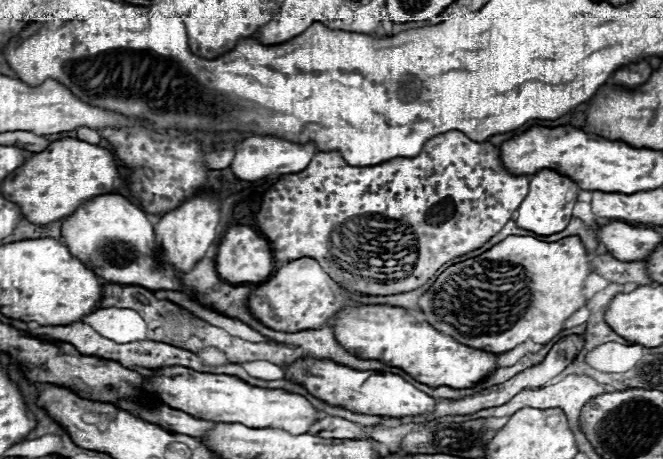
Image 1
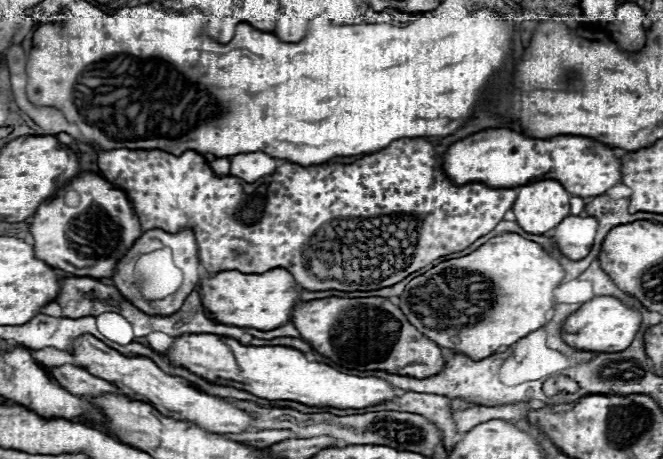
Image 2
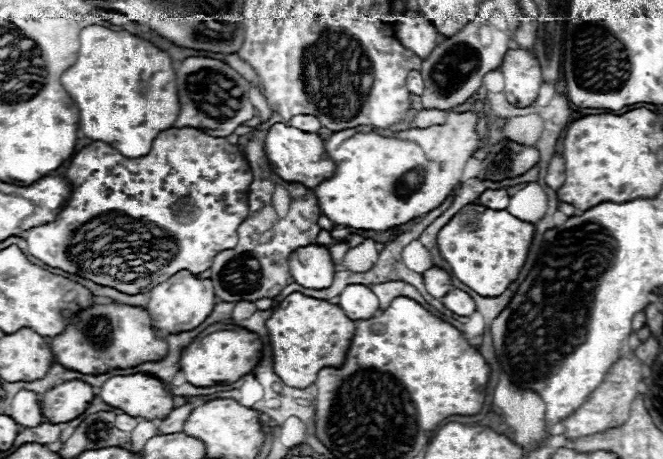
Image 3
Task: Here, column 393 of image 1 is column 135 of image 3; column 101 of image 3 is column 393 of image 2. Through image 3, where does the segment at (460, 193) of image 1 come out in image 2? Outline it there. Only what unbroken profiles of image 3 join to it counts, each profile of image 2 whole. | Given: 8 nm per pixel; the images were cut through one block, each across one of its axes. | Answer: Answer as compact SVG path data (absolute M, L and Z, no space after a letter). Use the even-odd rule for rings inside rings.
M414 138L414 140L396 140L392 142L388 148L362 156L360 160L354 160L352 164L332 164L328 170L328 164L314 164L314 166L294 166L290 162L282 164L286 168L276 168L272 174L272 182L268 184L268 202L264 208L264 216L258 224L254 226L242 226L236 222L234 216L235 211L243 203L243 189L238 178L234 176L216 176L214 170L210 168L210 164L206 162L206 158L198 152L186 150L182 156L174 156L170 152L164 150L128 150L128 148L120 148L120 150L108 150L108 152L98 152L98 168L102 172L102 176L114 184L116 188L124 190L126 196L130 198L136 216L140 220L142 230L152 230L152 228L160 228L166 232L180 232L182 228L190 228L194 232L196 244L198 244L198 258L200 264L208 270L208 272L224 272L224 270L238 270L244 274L262 274L274 268L286 268L296 284L300 284L304 290L310 292L322 292L322 290L342 290L342 292L354 292L354 290L380 290L386 286L394 286L400 280L404 280L410 272L416 272L420 268L424 268L426 264L438 260L440 256L452 254L452 252L460 252L464 248L468 248L474 240L478 240L480 236L486 236L488 232L492 232L496 228L496 224L504 218L504 214L512 208L518 190L516 188L500 188L500 190L492 190L484 184L478 182L470 182L464 186L458 186L454 182L450 182L444 172L442 172L442 160L434 154L434 148L430 146L430 142L422 140L422 138Z

